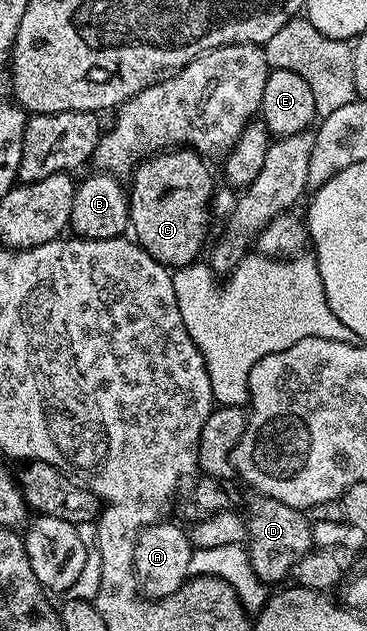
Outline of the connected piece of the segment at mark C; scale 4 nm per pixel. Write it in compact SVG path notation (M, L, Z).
M182 146L154 152L131 173L129 228L141 249L170 270L194 263L209 232L209 203L214 203L215 187L204 162L202 153Z

